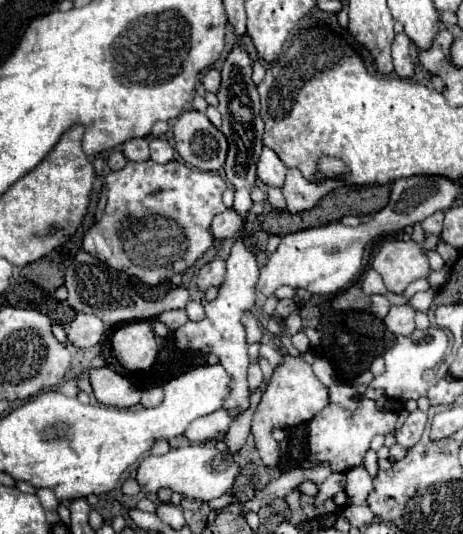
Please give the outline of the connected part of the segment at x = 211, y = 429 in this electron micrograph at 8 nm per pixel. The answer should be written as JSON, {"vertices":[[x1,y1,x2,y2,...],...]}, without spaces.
{"vertices":[[217,410,213,414,207,414,207,416,193,420,189,424,189,428,185,430,185,438,189,442,207,442,207,440,219,438,227,432,231,422,233,420,229,418,229,414,225,410]]}

